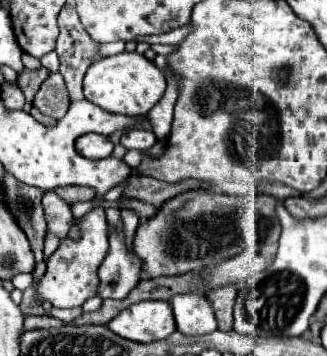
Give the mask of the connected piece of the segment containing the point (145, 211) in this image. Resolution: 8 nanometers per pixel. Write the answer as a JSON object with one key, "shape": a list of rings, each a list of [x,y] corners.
{"shape":[[[132,199],[132,201],[128,201],[124,207],[130,207],[130,209],[134,209],[134,211],[138,213],[140,221],[144,221],[144,219],[148,219],[148,217],[152,217],[152,215],[156,213],[156,207],[154,207],[154,205],[142,203],[142,201],[138,201],[138,199]]]}

